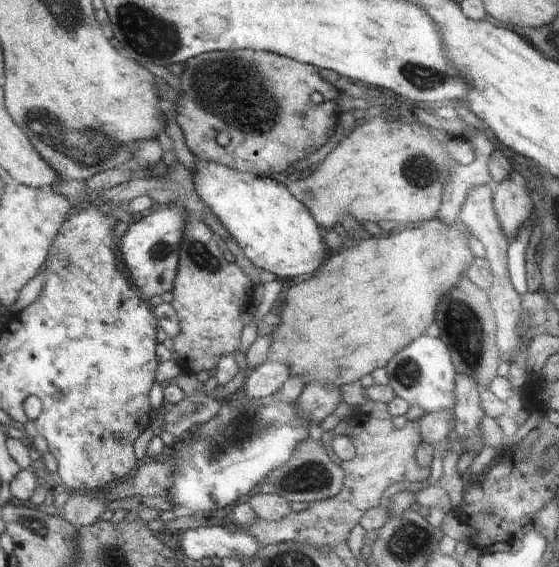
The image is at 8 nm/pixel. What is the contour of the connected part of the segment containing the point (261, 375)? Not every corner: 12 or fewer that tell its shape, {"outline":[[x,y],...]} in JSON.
{"outline":[[267,359],[245,379],[247,398],[273,396],[289,376]]}

